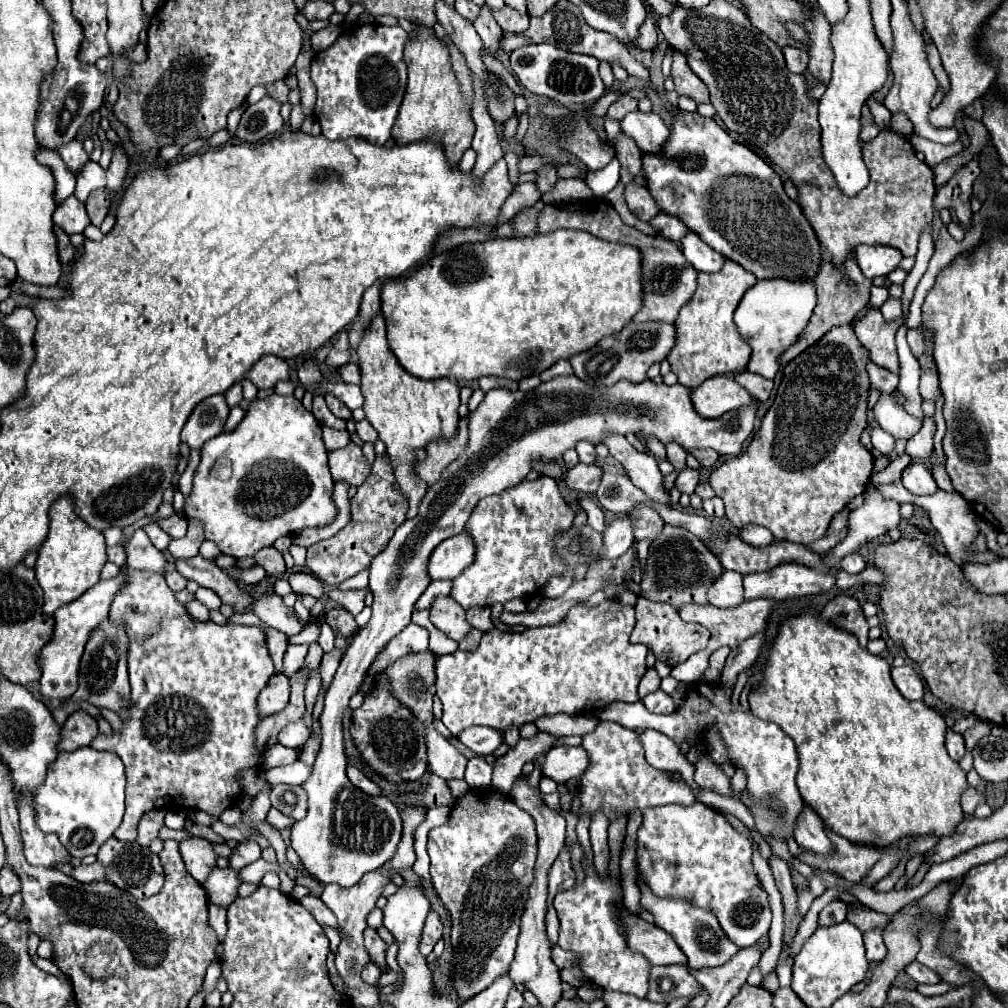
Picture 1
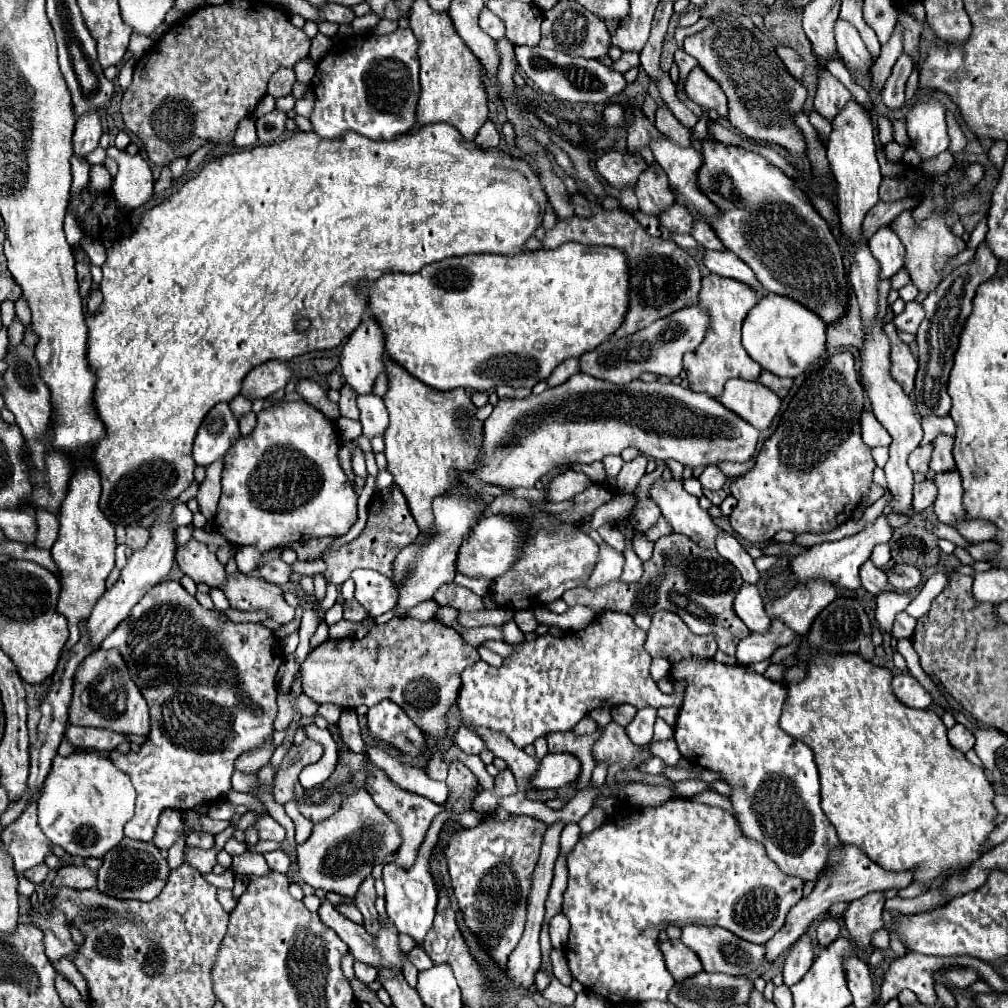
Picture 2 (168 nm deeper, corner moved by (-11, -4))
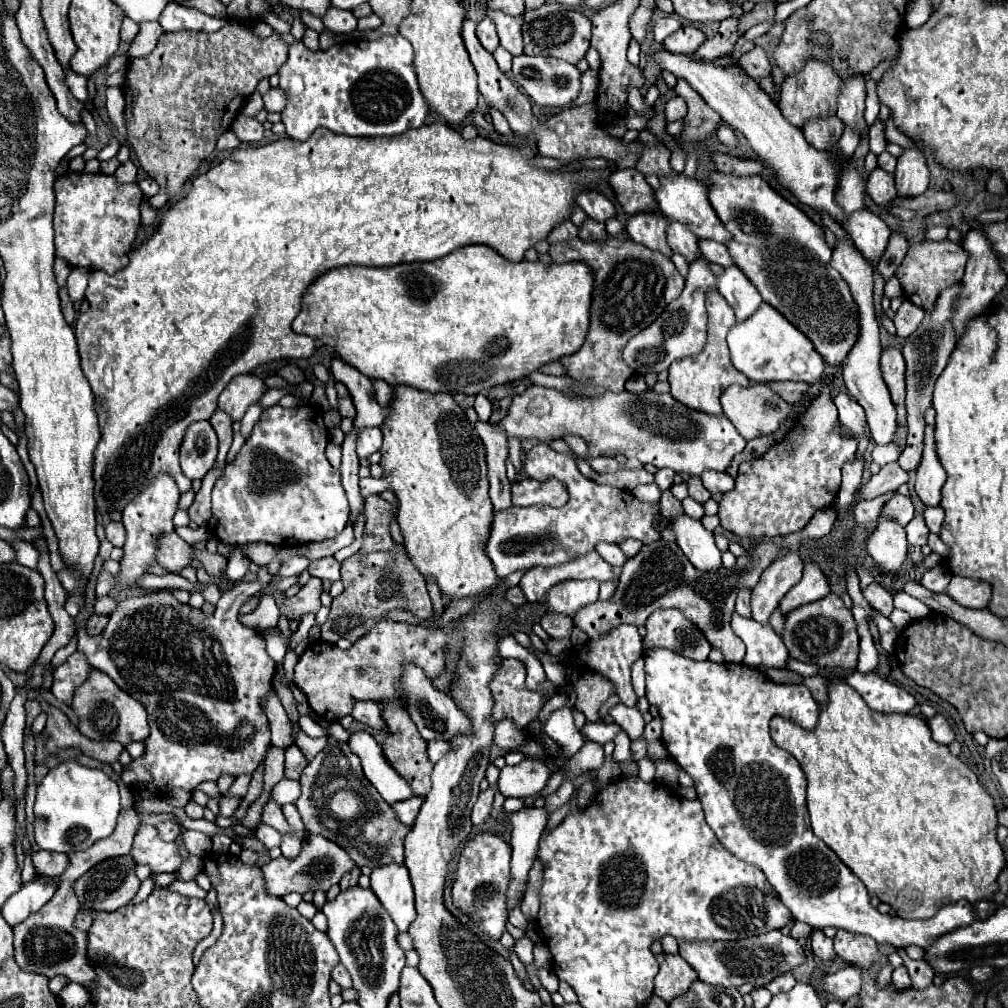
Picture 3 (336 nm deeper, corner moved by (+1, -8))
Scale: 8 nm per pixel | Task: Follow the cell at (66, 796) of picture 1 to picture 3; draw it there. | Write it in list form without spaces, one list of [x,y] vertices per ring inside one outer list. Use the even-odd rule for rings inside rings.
[[[75,760],[63,762],[37,786],[35,800],[35,842],[49,852],[77,852],[91,848],[97,840],[111,836],[119,816],[119,788],[103,770],[81,766]]]

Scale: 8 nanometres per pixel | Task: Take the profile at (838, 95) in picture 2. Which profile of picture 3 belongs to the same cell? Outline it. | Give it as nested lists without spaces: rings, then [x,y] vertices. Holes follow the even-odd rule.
[[[837,116],[807,120],[803,126],[803,134],[809,144],[817,150],[825,150],[831,142],[835,142],[843,132],[843,122]]]

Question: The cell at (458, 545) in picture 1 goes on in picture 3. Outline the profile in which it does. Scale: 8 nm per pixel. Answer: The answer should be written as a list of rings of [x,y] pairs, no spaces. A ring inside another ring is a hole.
[[[537,444],[525,454],[523,470],[539,482],[545,482],[549,478],[563,482],[567,486],[569,500],[561,508],[531,506],[493,512],[485,552],[499,578],[505,578],[515,570],[529,570],[533,566],[563,564],[579,556],[581,552],[595,550],[595,544],[601,540],[609,544],[621,544],[625,538],[637,538],[643,544],[651,544],[661,538],[653,528],[653,516],[659,512],[659,506],[639,502],[627,490],[587,480],[579,472],[573,454],[561,454],[551,446]]]

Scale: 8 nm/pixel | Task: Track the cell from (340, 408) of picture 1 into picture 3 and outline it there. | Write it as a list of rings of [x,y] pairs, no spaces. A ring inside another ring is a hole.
[[[337,382],[335,388],[337,388],[337,410],[339,410],[339,414],[343,418],[355,418],[355,406],[351,402],[347,388],[341,382]]]

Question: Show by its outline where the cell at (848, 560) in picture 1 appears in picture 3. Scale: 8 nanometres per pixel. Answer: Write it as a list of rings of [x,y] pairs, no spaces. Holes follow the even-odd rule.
[[[869,584],[863,590],[865,600],[871,604],[871,608],[879,610],[883,616],[889,616],[893,612],[893,596],[879,584]]]

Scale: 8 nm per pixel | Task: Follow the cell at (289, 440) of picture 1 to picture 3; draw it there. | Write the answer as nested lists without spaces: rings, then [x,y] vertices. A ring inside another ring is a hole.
[[[271,406],[271,408],[265,408],[265,412],[261,414],[259,422],[255,424],[251,436],[247,438],[247,442],[243,444],[243,448],[239,450],[235,460],[225,466],[223,474],[217,478],[217,482],[213,486],[213,516],[207,522],[207,530],[211,532],[211,536],[219,538],[223,544],[229,544],[229,546],[243,546],[243,544],[251,544],[251,542],[267,542],[267,544],[277,544],[277,546],[309,544],[309,542],[321,542],[321,540],[329,540],[329,538],[339,536],[349,520],[349,504],[347,504],[347,496],[341,486],[339,470],[335,470],[329,464],[329,460],[325,458],[325,446],[327,446],[327,428],[325,428],[323,416],[317,408],[313,408],[313,406],[295,406],[295,408]]]

